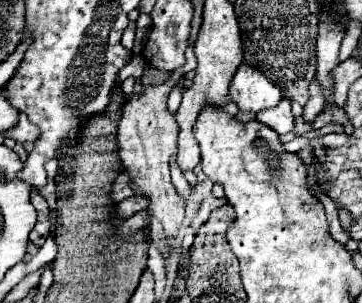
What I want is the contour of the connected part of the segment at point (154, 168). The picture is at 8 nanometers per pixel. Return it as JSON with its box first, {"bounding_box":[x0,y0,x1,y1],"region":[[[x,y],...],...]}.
{"bounding_box":[117,44,197,260],"region":[[[194,44],[188,45],[185,57],[185,65],[173,71],[166,84],[147,86],[141,96],[133,94],[127,100],[127,104],[123,108],[121,122],[119,122],[119,134],[117,134],[121,162],[125,166],[125,172],[133,176],[131,188],[135,190],[135,186],[137,186],[141,190],[141,194],[151,198],[151,204],[149,204],[151,220],[147,224],[147,230],[149,230],[151,244],[155,244],[163,252],[165,260],[169,258],[169,244],[175,240],[175,236],[183,224],[183,218],[185,218],[185,202],[183,202],[183,198],[179,198],[177,190],[171,182],[171,176],[169,176],[169,158],[171,158],[171,154],[175,154],[179,126],[175,122],[175,118],[167,112],[167,94],[171,92],[172,87],[183,74],[195,70],[197,59],[194,53]]]}

